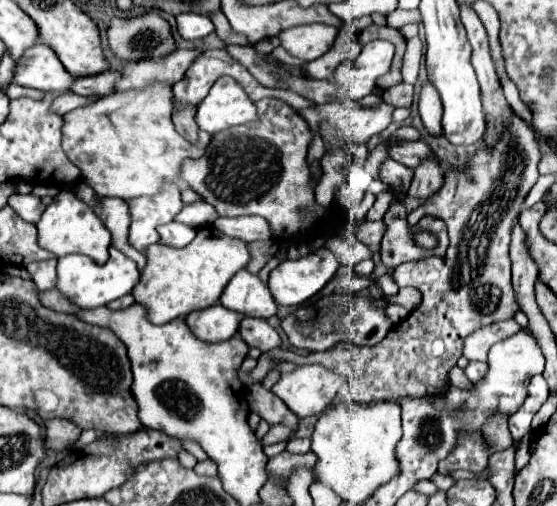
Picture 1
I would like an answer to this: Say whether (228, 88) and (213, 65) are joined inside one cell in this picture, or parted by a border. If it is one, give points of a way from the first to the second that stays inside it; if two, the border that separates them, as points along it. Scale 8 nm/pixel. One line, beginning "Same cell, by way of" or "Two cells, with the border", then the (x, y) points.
Two cells, with the border (196, 107), (206, 97), (214, 82), (220, 76), (225, 75), (234, 78), (255, 103)

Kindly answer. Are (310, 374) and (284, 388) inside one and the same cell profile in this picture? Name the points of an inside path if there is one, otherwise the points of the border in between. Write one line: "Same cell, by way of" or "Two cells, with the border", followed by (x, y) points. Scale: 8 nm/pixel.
Same cell, by way of (296, 380)

